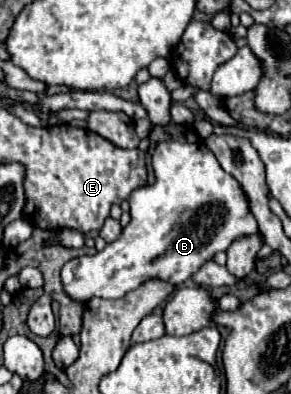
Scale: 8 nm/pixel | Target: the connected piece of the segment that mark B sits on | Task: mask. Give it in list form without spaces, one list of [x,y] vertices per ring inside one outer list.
[[[161,141],[151,155],[151,165],[157,181],[130,195],[131,220],[123,235],[93,257],[71,259],[63,267],[63,287],[75,301],[85,303],[91,297],[119,299],[151,277],[179,285],[217,251],[225,251],[243,235],[257,233],[257,221],[249,213],[243,189],[221,169],[205,143]]]

